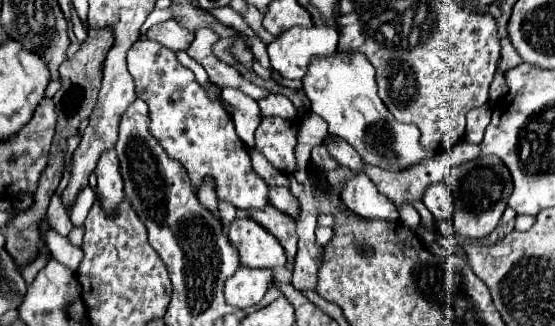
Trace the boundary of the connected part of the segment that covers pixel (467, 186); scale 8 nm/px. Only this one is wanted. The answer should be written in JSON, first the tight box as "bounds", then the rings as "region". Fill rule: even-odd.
{"bounds":[445,156,513,240],"region":[[[479,156],[471,162],[451,168],[451,174],[449,178],[445,178],[445,184],[451,188],[455,198],[455,212],[451,218],[451,226],[455,228],[455,234],[471,240],[483,240],[495,230],[503,210],[507,208],[507,200],[513,192],[509,170],[495,156],[487,156],[487,158]]]}

